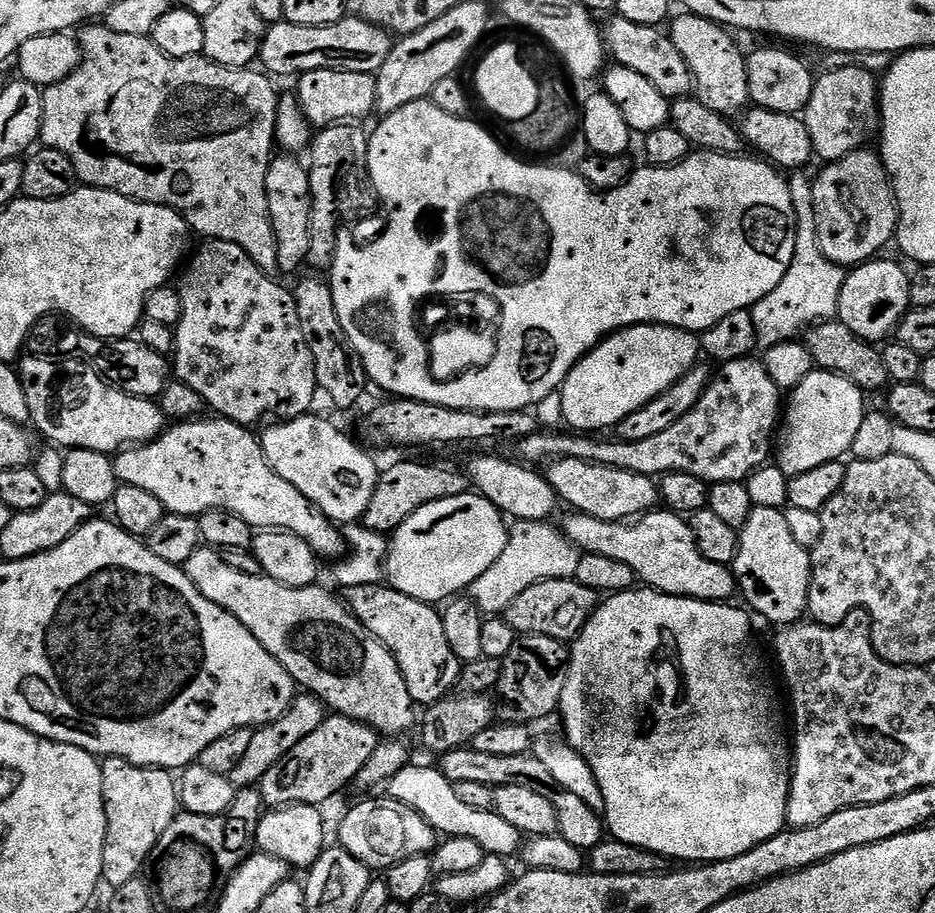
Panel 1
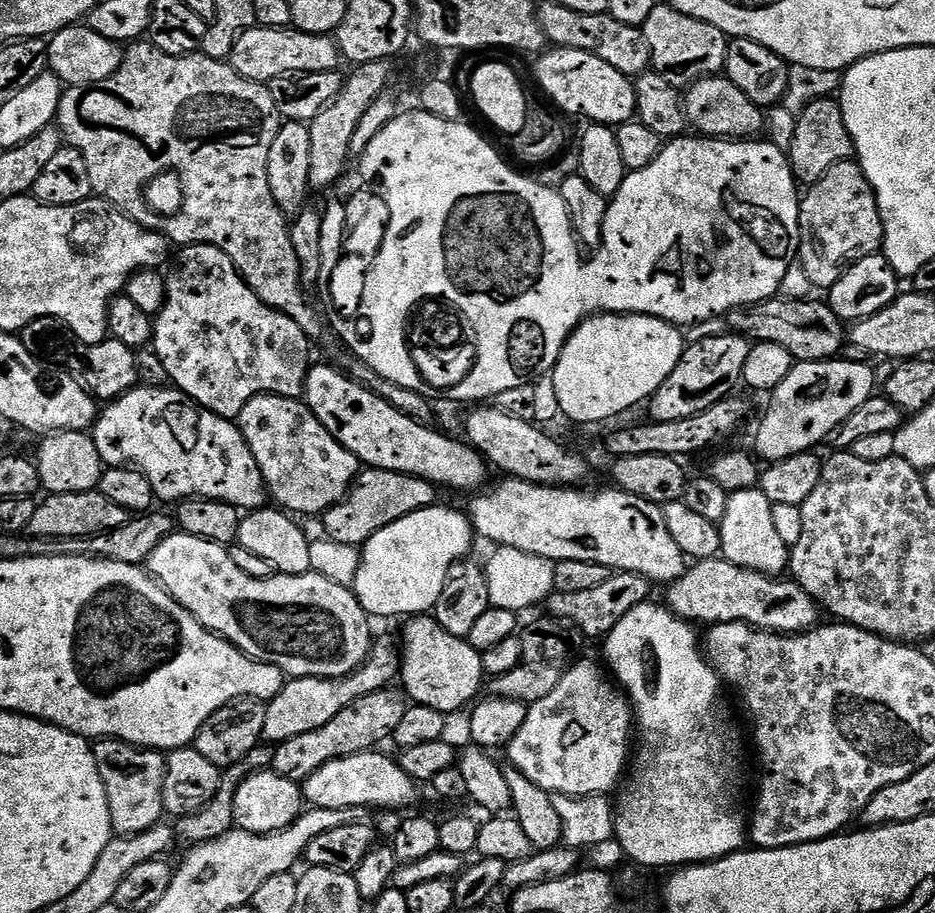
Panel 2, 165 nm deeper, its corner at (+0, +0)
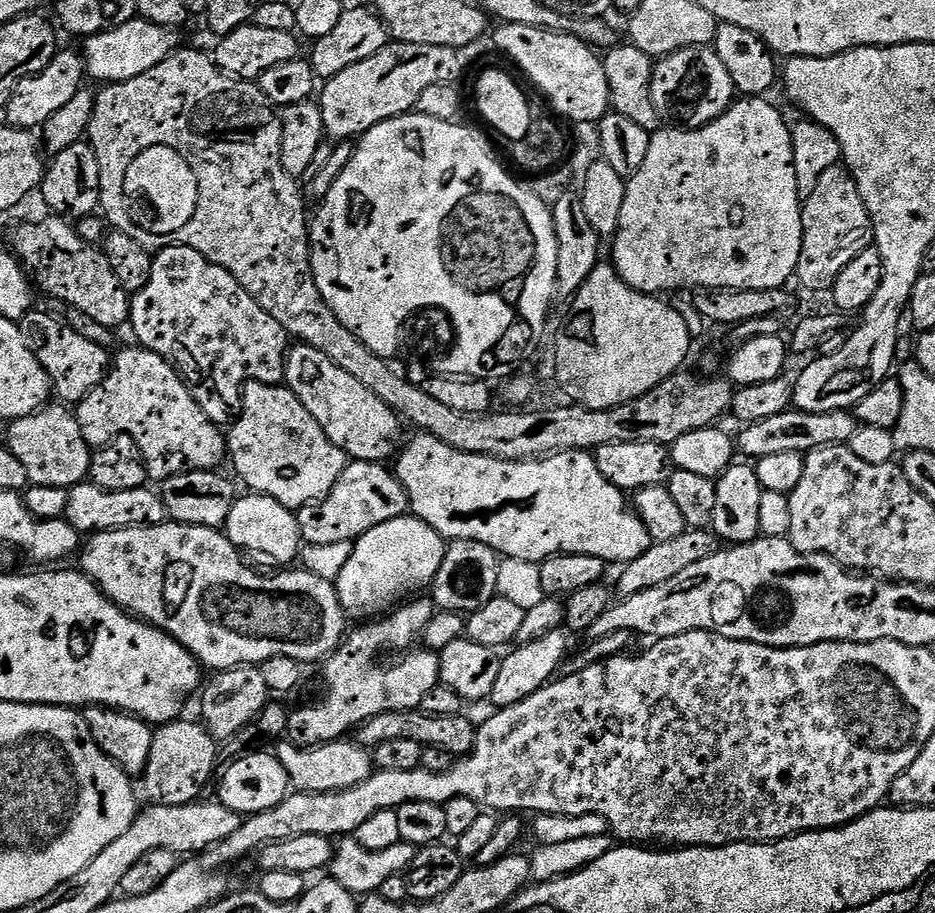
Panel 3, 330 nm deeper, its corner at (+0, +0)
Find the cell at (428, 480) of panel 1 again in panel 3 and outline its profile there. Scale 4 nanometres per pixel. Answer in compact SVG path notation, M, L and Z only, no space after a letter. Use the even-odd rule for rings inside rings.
M374 461L349 462L342 470L338 482L334 482L330 494L296 512L301 541L305 545L314 546L327 546L338 542L353 543L362 534L374 530L374 526L382 526L382 522L390 522L405 515L409 511L408 495L395 473L389 469L387 472L386 468L383 463Z

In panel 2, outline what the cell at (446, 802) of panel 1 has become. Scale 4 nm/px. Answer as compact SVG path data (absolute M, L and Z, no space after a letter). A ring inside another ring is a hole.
M380 750L359 752L326 762L322 770L310 774L310 778L302 784L305 801L311 807L322 810L404 808L415 802L416 788L417 781L411 780L393 757L391 760L390 757L383 756Z

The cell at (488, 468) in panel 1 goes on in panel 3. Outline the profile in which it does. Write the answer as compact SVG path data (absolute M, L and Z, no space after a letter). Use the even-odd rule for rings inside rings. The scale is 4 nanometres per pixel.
M296 344L289 349L285 368L285 385L309 410L323 433L342 449L352 460L385 463L399 449L402 422L380 398L375 397L366 386L334 365L322 351L308 344Z

